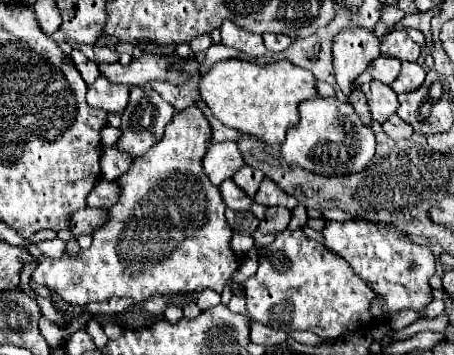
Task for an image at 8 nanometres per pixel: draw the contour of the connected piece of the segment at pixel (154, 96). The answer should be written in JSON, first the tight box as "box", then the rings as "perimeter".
{"box":[119,87,175,157],"perimeter":[[[131,87],[127,109],[121,113],[121,139],[119,149],[129,151],[133,157],[143,155],[155,143],[161,141],[165,125],[173,119],[175,107],[167,103],[157,91]]]}

